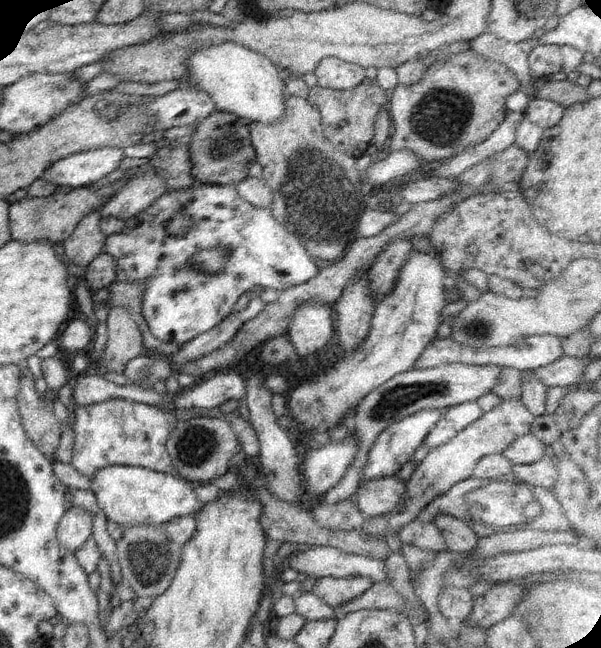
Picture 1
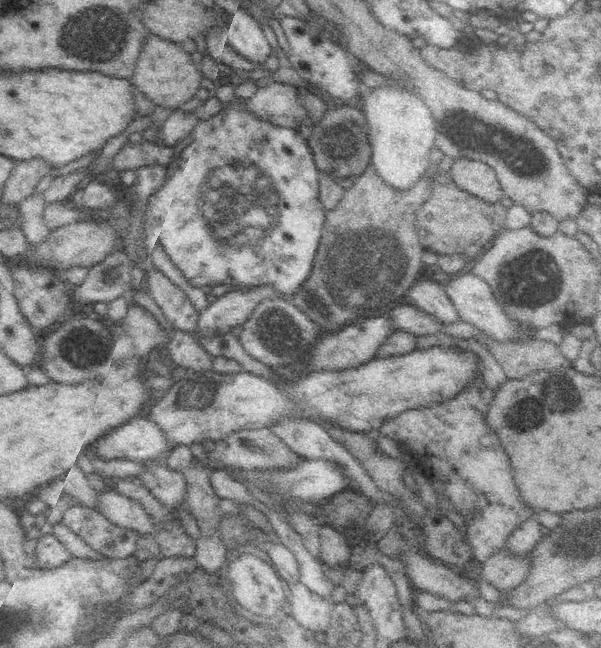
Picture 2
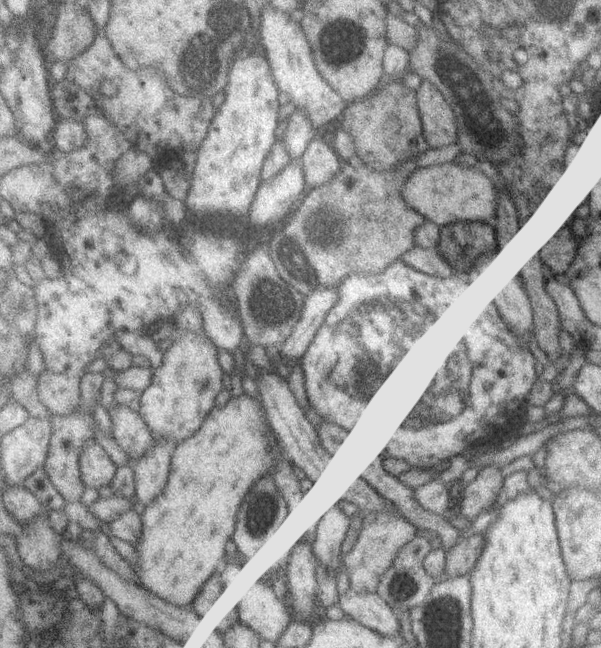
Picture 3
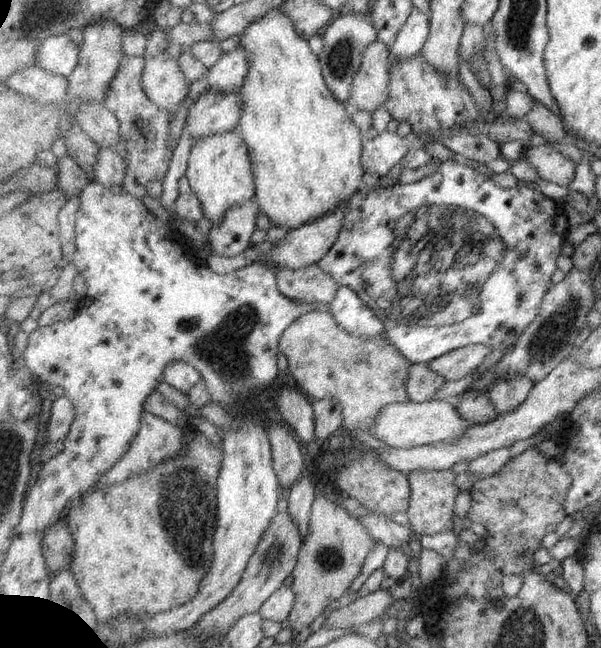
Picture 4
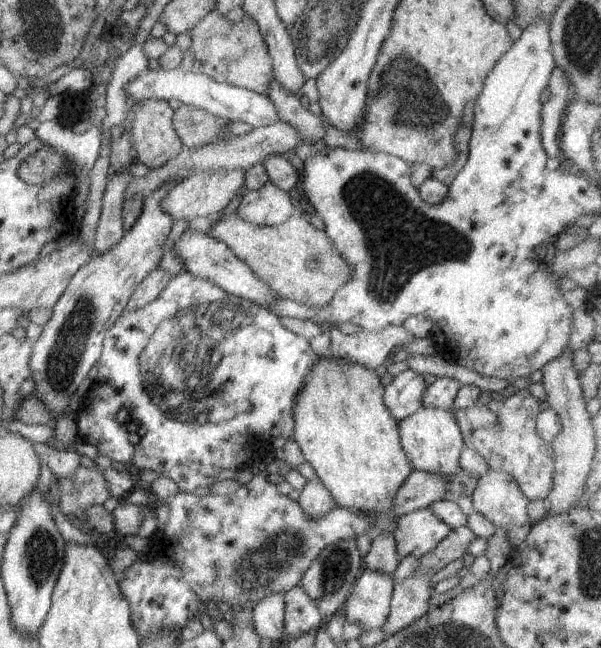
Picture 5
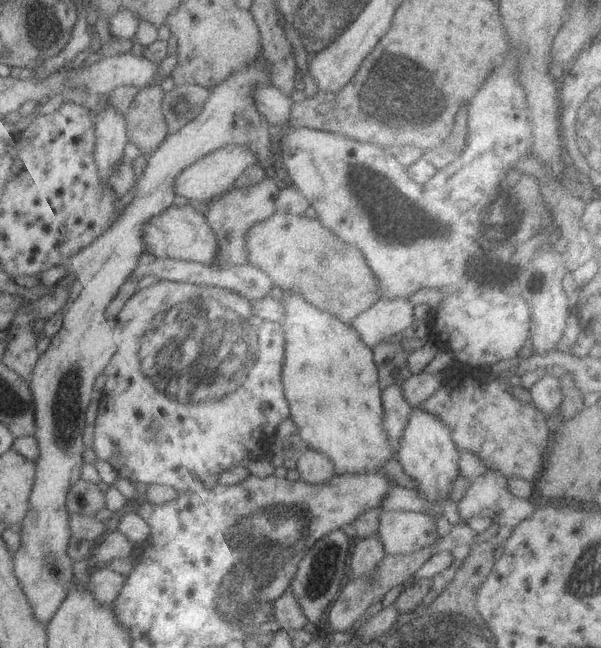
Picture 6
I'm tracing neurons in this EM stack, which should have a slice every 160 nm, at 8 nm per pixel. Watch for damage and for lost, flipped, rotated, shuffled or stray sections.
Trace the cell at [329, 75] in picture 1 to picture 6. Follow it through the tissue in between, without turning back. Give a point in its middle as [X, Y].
[147, 128]

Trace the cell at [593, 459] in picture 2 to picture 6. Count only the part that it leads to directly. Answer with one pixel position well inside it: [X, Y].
[445, 42]

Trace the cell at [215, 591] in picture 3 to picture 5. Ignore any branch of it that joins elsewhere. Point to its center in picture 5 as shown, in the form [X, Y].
[383, 556]

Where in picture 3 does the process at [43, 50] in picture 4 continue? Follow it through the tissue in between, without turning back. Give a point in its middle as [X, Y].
[19, 502]

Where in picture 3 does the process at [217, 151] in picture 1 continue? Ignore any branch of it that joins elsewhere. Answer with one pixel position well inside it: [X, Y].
[460, 244]

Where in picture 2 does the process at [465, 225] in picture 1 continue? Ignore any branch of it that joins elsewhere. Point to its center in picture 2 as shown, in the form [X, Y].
[451, 443]

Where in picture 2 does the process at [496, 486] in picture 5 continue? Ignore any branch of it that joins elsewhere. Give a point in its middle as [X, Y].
[127, 514]

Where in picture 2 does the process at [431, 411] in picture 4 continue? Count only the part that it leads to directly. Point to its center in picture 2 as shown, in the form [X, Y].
[401, 131]

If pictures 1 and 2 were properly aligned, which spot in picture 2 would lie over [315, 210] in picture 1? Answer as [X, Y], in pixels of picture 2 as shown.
[358, 261]

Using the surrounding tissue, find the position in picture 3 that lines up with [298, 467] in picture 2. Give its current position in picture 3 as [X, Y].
[144, 271]

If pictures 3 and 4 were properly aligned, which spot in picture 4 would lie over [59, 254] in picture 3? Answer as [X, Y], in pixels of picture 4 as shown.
[97, 302]

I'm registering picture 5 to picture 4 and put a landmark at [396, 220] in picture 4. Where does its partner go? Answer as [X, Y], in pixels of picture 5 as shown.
[257, 401]

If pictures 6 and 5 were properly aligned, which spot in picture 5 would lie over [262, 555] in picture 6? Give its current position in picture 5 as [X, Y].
[270, 568]

